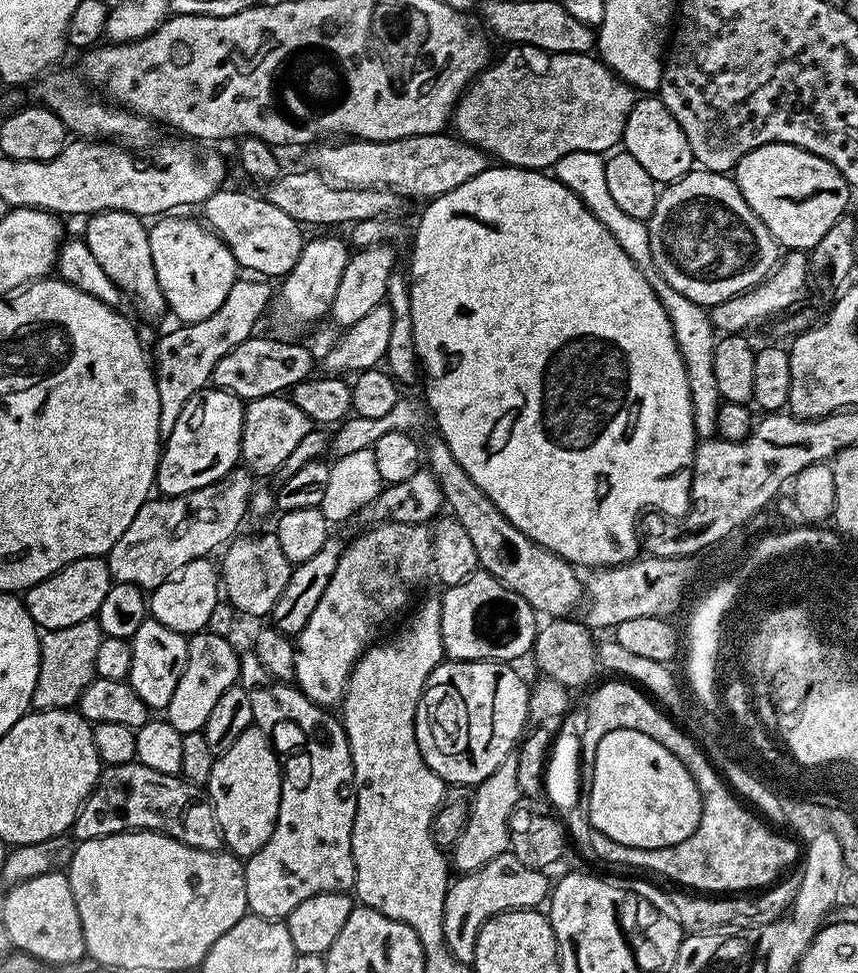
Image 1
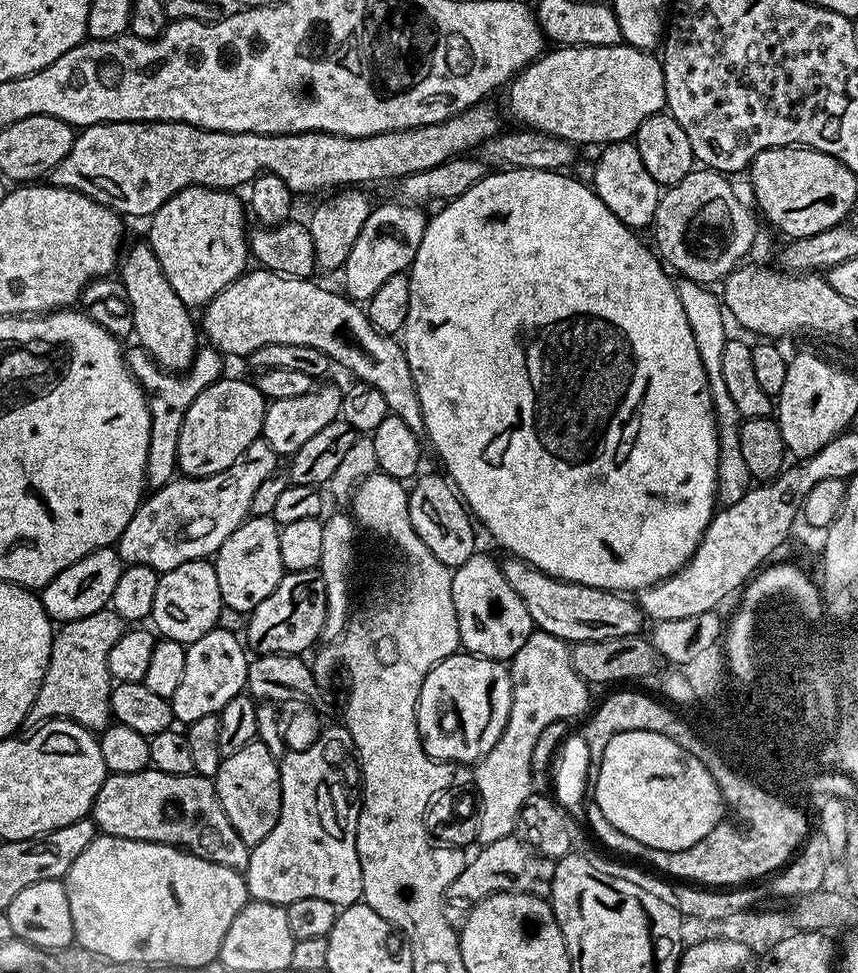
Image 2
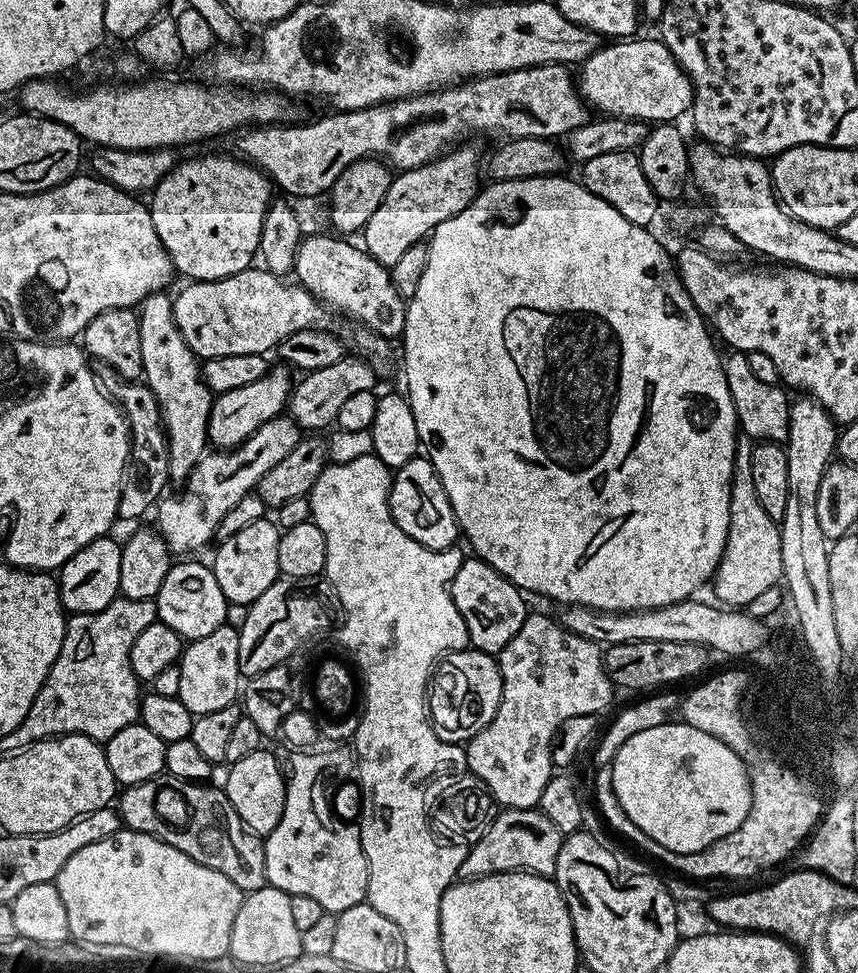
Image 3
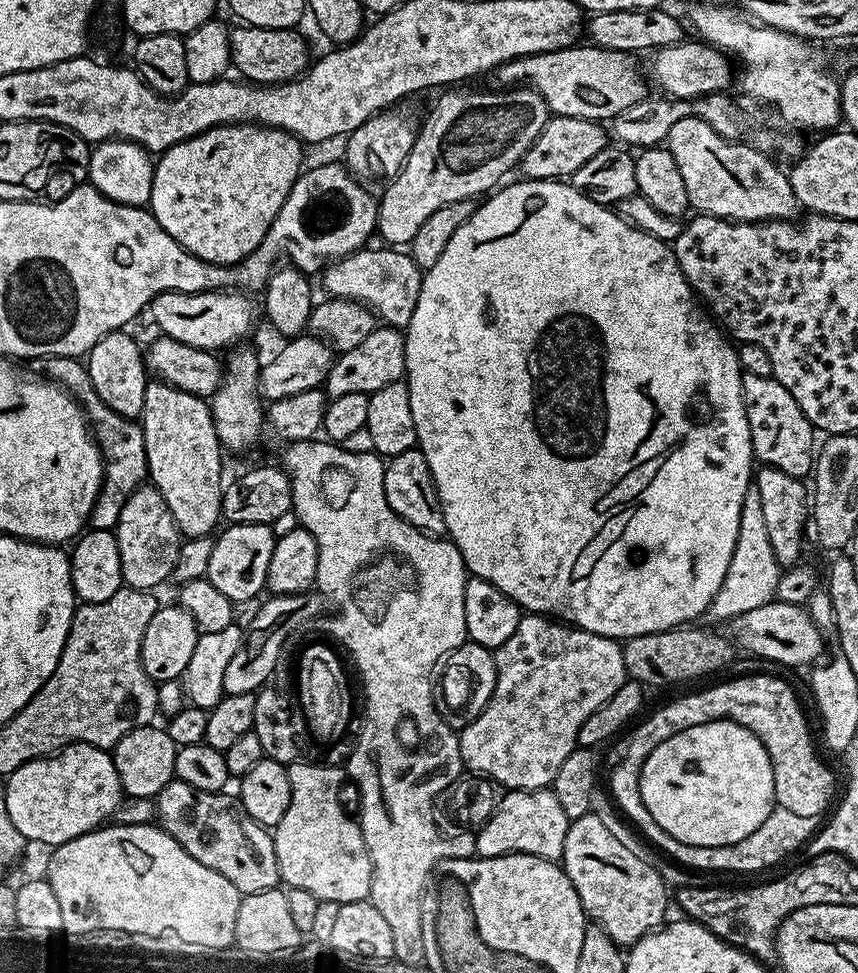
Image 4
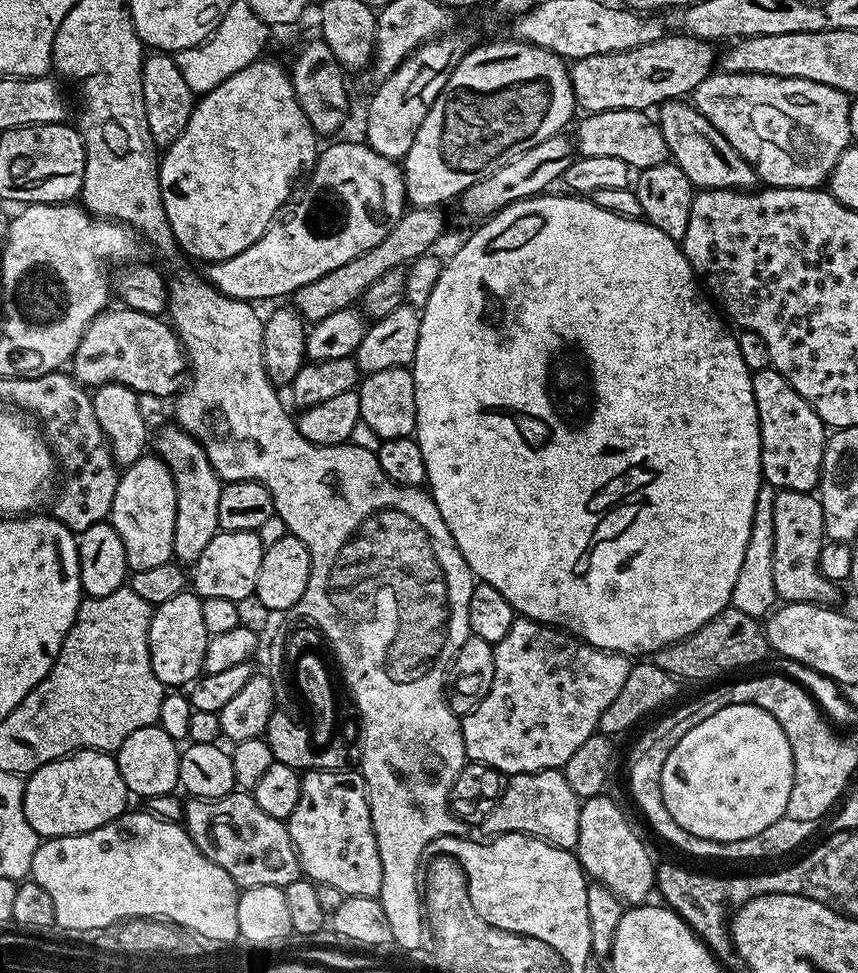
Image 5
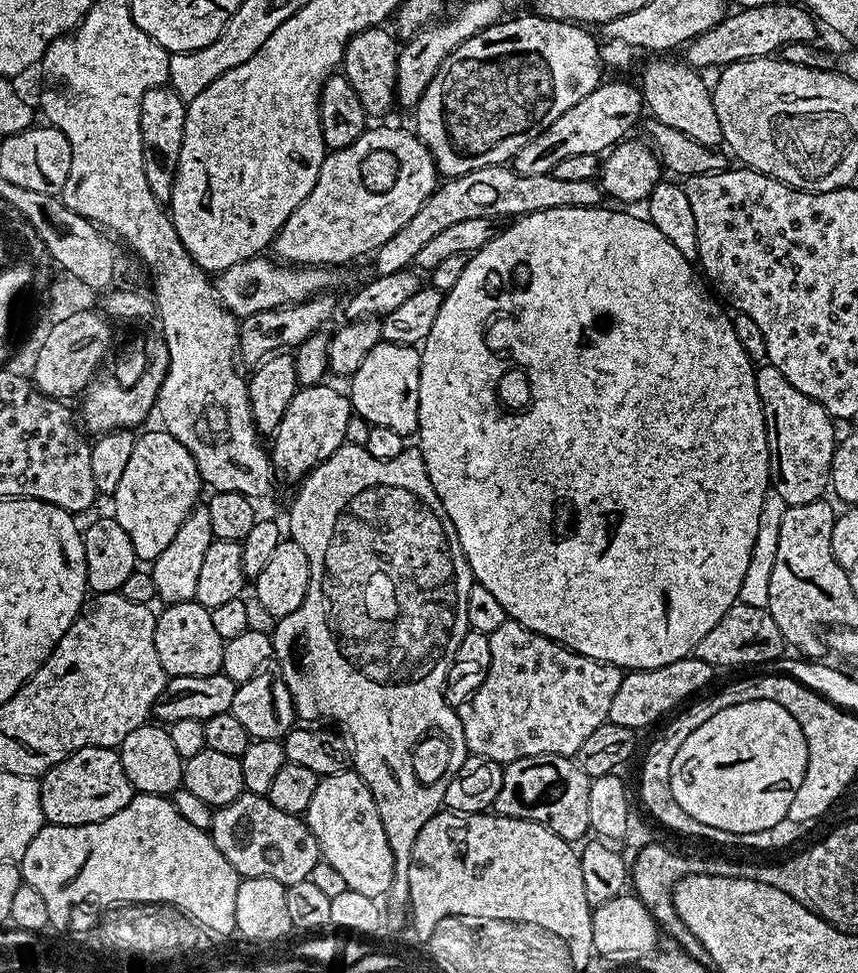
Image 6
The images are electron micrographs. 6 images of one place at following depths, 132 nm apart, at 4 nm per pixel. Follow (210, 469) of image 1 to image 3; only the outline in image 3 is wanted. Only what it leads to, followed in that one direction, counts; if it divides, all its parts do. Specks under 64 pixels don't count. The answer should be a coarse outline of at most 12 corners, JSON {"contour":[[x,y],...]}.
{"contour":[[287,367],[219,393],[208,439],[236,448],[287,409]]}

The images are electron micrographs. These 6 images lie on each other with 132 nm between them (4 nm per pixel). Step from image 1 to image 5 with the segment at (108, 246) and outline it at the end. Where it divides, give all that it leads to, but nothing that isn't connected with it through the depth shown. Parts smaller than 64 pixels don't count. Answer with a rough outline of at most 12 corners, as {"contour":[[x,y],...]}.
{"contour":[[185,428],[155,429],[176,483],[172,555],[195,564],[218,526],[220,475]]}

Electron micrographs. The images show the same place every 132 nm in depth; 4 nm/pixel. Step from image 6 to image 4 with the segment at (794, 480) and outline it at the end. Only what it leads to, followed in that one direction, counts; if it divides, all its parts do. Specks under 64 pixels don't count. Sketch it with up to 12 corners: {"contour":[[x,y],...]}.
{"contour":[[742,375],[753,457],[801,478],[814,429],[773,375]]}

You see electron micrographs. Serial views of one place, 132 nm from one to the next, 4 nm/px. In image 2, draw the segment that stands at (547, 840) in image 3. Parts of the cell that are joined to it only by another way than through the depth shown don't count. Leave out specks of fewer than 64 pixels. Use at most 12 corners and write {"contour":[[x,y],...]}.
{"contour":[[519,835],[479,849],[446,896],[536,894],[549,869]]}

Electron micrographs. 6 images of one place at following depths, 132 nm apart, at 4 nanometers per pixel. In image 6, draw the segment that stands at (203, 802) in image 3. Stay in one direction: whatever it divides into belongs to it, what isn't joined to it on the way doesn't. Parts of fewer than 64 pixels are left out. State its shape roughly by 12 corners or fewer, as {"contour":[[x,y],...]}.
{"contour":[[245,792],[210,835],[242,878],[307,880],[322,859],[300,816]]}

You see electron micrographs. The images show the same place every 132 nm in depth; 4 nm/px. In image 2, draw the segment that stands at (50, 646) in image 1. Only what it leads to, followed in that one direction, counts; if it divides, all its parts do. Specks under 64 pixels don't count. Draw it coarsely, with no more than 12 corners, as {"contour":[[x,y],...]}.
{"contour":[[111,607],[61,623],[27,723],[113,723]]}

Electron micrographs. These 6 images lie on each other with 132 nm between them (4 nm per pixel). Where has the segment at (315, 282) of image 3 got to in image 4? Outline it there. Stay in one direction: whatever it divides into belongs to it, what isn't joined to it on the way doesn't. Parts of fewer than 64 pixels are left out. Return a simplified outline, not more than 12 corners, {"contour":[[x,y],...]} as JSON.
{"contour":[[365,246],[323,269],[324,288],[407,329],[424,272],[407,251]]}

